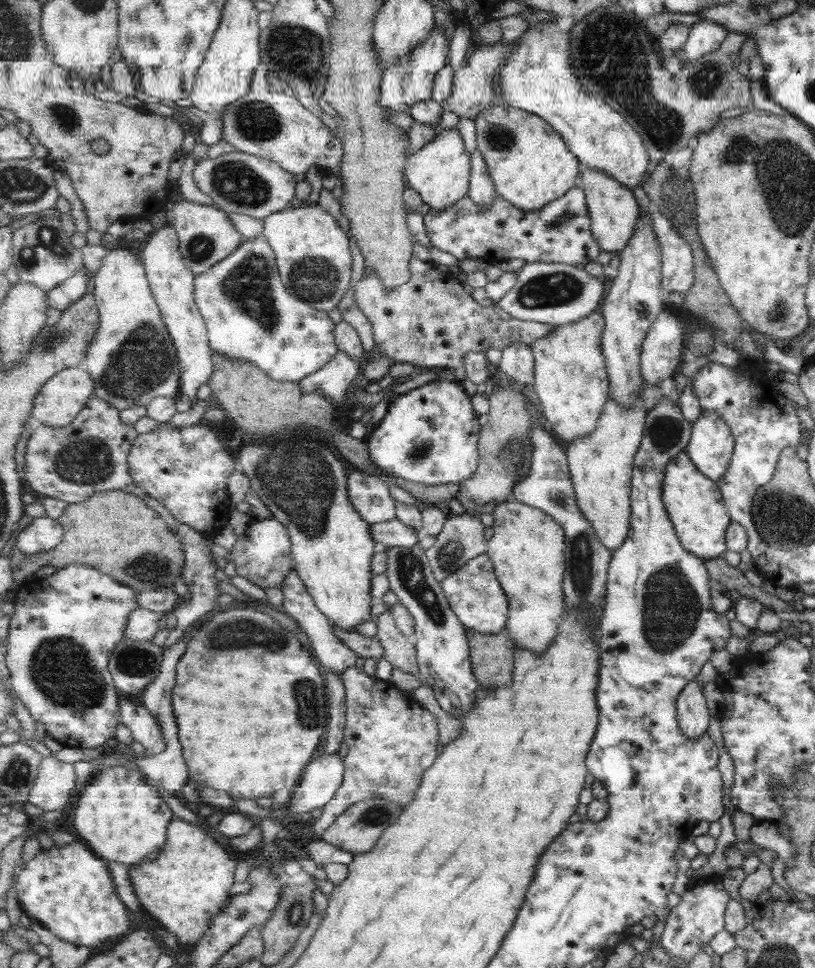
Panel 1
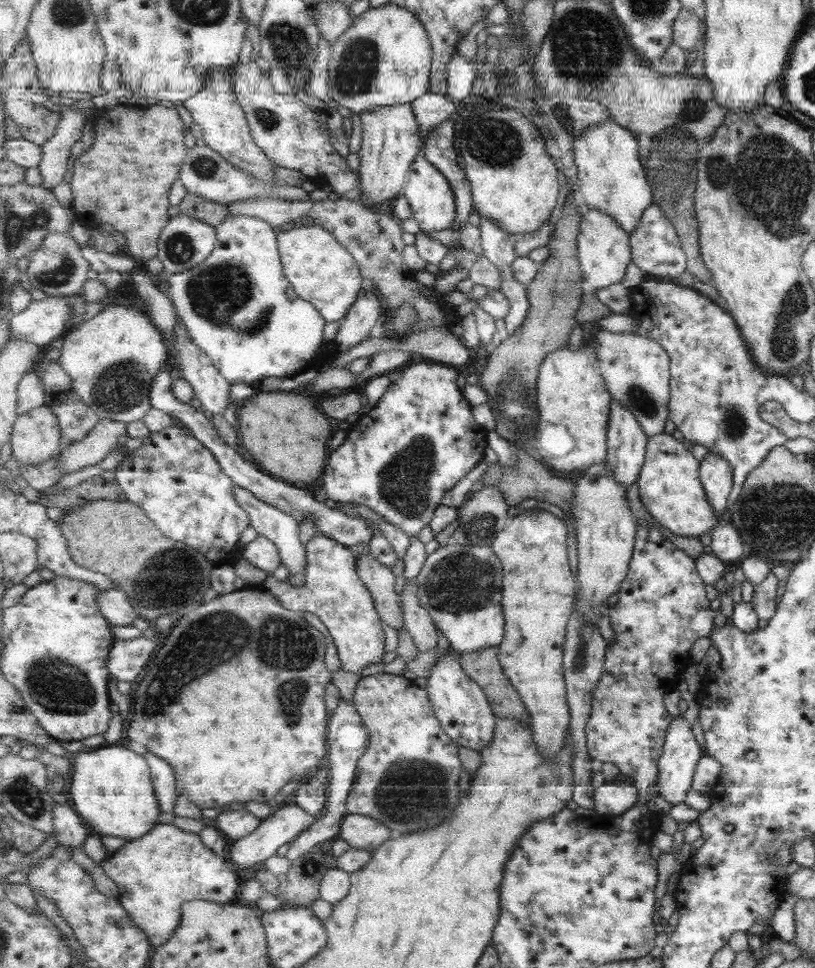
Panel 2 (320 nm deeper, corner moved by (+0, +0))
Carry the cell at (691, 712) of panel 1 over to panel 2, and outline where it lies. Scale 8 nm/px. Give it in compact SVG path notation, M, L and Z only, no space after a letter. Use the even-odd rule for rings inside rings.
M679 713L677 719L673 719L669 727L664 753L659 762L661 776L658 780L658 789L660 796L664 800L668 801L671 805L678 805L686 800L688 792L693 788L694 775L699 766L698 762L704 755L705 752L701 751L699 742L695 740L695 734L691 730L691 725L683 718L682 713Z

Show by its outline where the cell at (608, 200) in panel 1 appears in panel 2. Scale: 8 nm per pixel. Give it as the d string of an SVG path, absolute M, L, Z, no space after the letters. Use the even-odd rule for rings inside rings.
M596 208L584 209L580 227L577 246L586 283L595 289L619 288L621 281L628 273L629 265L632 264L631 234L623 230L621 225L614 218L611 218L610 214Z

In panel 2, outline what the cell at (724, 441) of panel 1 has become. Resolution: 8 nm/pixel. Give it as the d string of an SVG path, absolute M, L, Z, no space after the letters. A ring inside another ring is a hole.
M709 451L700 461L700 478L709 496L709 503L713 504L717 515L722 515L727 510L729 496L734 488L731 463L725 457Z

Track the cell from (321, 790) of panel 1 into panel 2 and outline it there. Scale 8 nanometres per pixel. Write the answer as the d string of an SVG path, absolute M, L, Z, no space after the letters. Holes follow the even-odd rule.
M291 798L281 808L275 810L269 818L263 819L261 826L255 832L249 834L248 837L232 841L230 861L234 862L239 870L253 870L253 868L257 868L257 864L262 866L265 860L278 854L278 848L293 842L297 835L317 821L318 816L309 814Z

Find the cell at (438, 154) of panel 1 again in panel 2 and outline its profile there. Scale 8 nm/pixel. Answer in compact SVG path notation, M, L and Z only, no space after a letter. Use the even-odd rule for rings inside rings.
M421 153L412 164L409 184L403 194L411 203L415 220L421 225L421 231L439 232L452 226L457 216L456 194L448 178Z

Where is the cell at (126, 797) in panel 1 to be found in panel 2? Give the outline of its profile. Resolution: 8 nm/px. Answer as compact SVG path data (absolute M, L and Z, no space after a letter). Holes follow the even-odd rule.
M104 744L92 750L83 750L70 754L73 762L72 782L69 790L75 810L98 836L116 836L132 841L145 836L159 822L162 810L160 799L152 781L152 770L147 759L128 746Z

